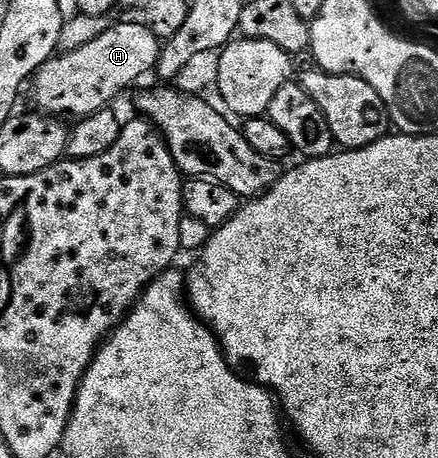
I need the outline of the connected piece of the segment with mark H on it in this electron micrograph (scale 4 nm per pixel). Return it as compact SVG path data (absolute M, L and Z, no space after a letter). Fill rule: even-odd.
M134 21L111 24L99 37L92 39L92 43L84 43L84 47L76 51L59 52L38 69L32 78L34 101L38 104L35 106L47 115L65 115L70 119L92 115L104 108L102 100L106 93L114 97L136 84L145 73L153 74L159 52L160 39L146 24L138 22L137 25ZM86 85L94 101L86 101Z

